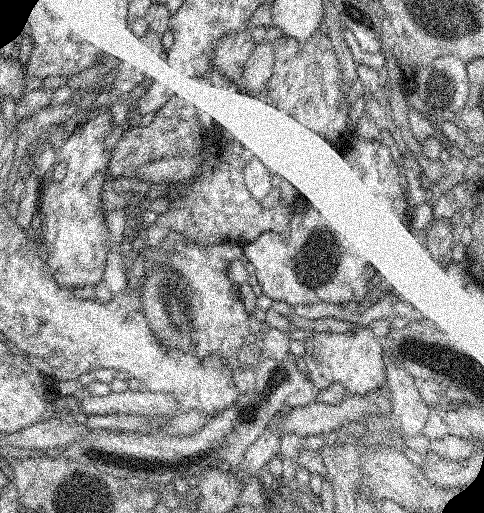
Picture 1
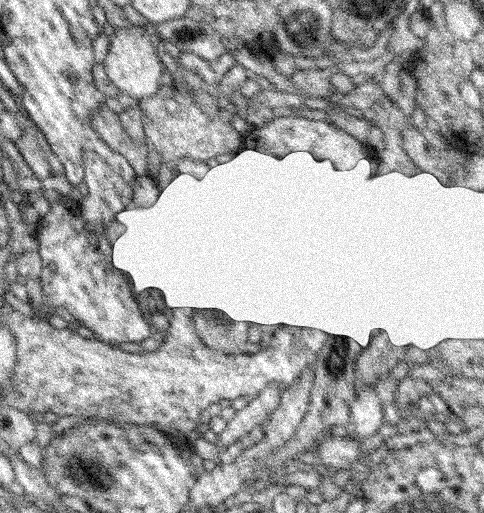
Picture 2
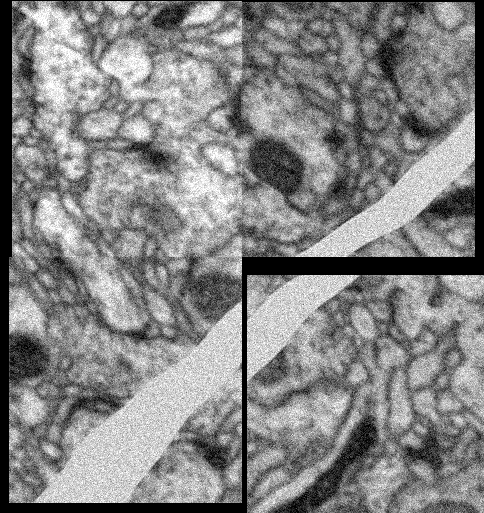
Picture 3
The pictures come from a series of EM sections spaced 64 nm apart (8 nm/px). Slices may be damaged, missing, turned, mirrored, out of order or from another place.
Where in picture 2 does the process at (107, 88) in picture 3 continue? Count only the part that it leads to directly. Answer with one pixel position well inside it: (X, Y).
(50, 23)

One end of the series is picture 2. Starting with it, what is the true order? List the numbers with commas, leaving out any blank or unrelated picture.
2, 1, 3

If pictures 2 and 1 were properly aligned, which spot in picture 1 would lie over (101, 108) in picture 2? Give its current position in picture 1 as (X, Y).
(247, 35)

